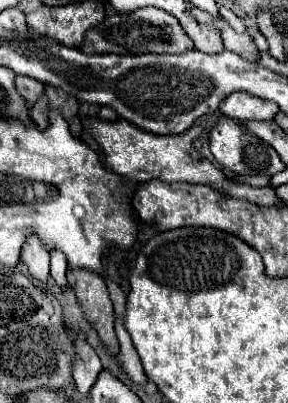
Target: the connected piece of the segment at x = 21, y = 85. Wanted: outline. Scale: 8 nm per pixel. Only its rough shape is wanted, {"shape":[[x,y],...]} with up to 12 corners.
{"shape":[[16,77],[16,89],[28,103],[36,103],[44,95],[44,85]]}

